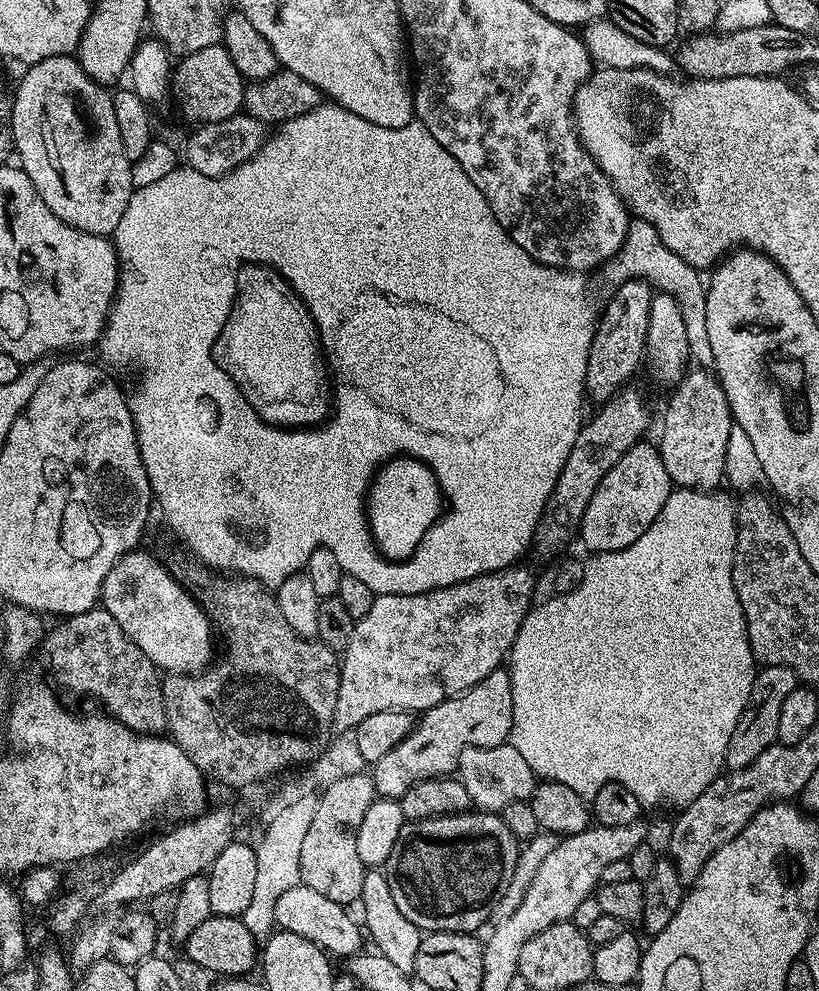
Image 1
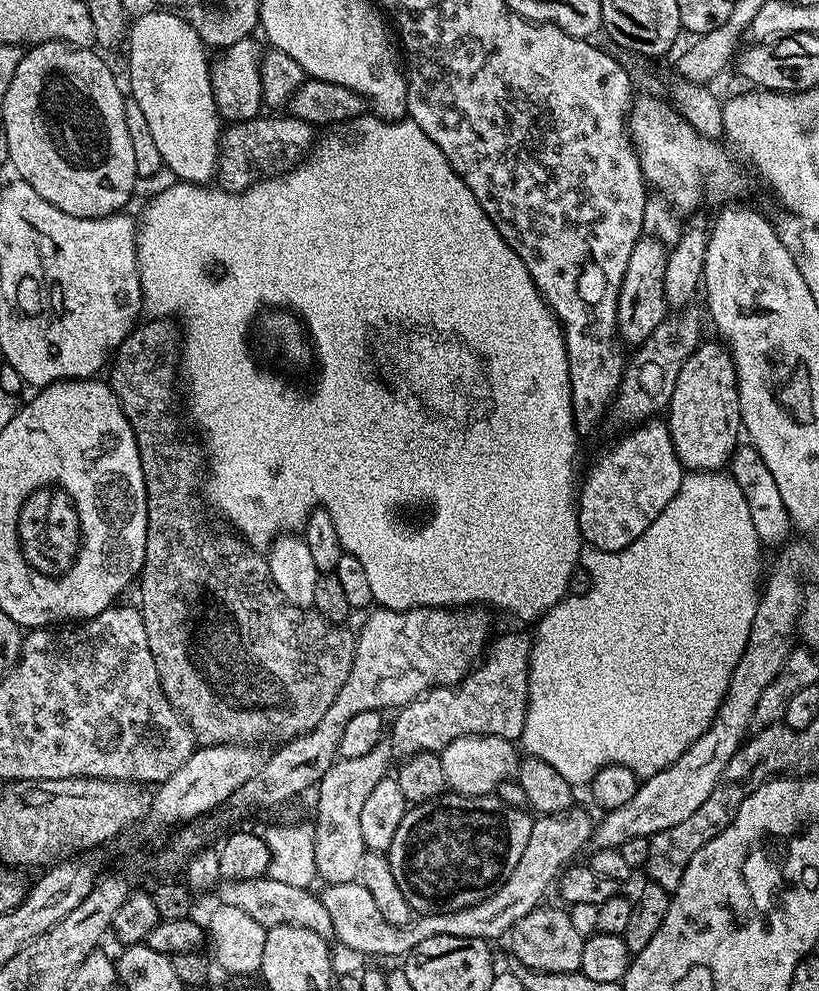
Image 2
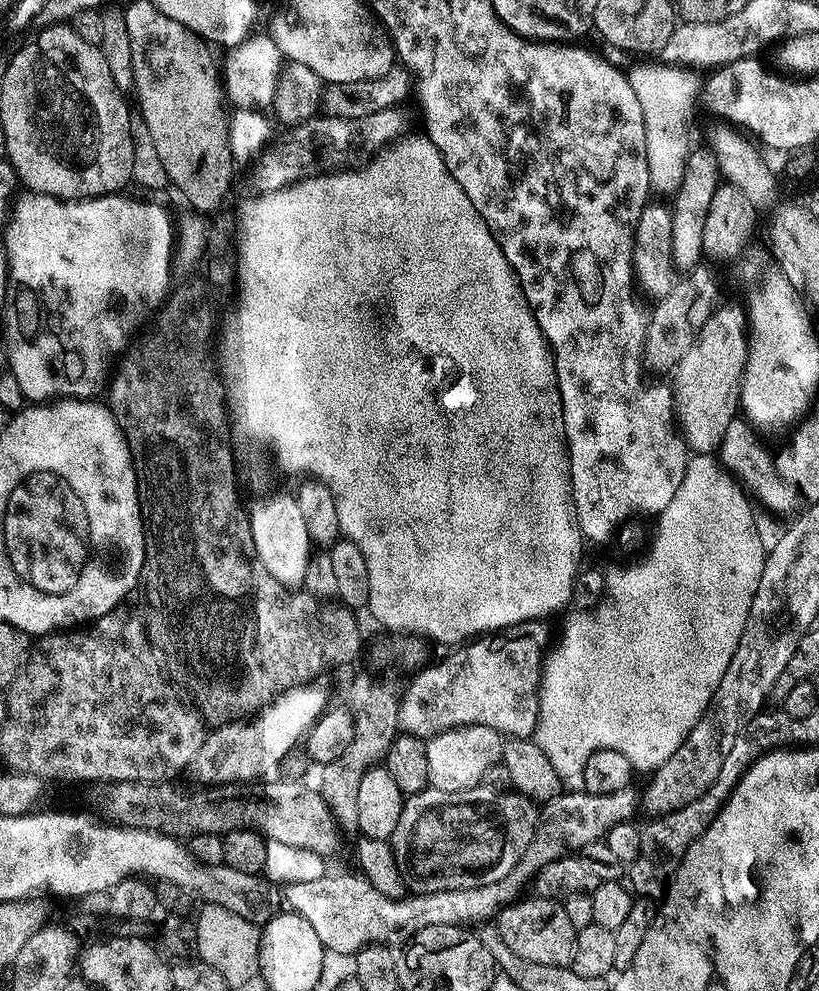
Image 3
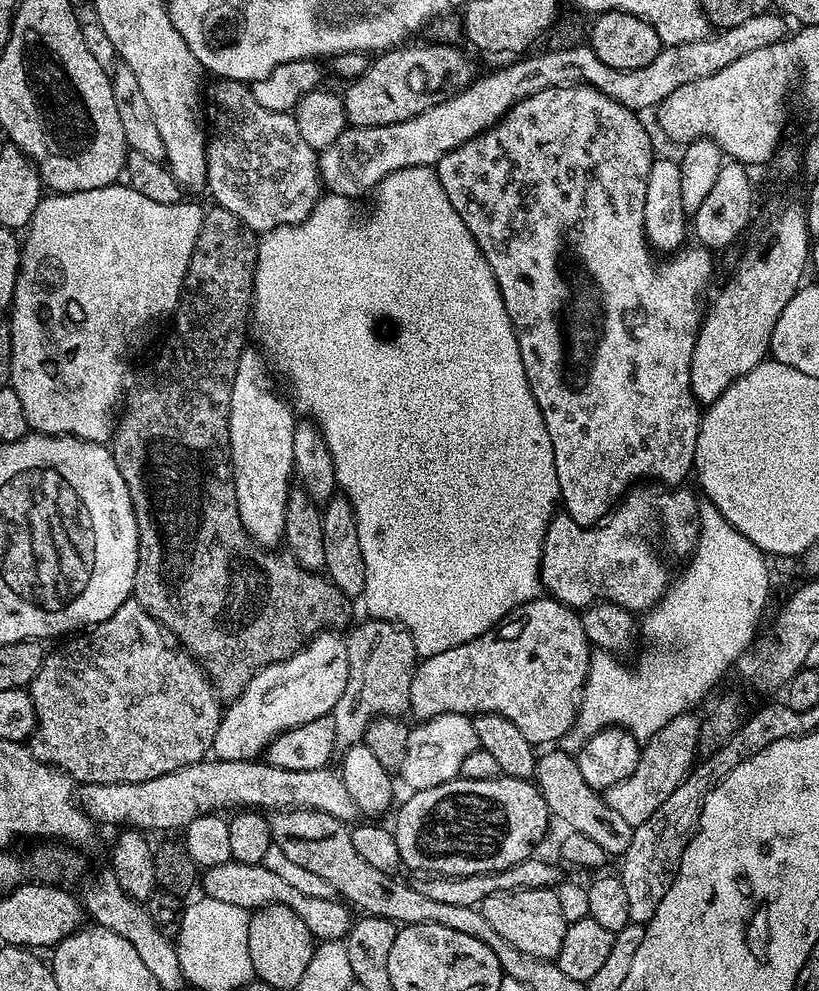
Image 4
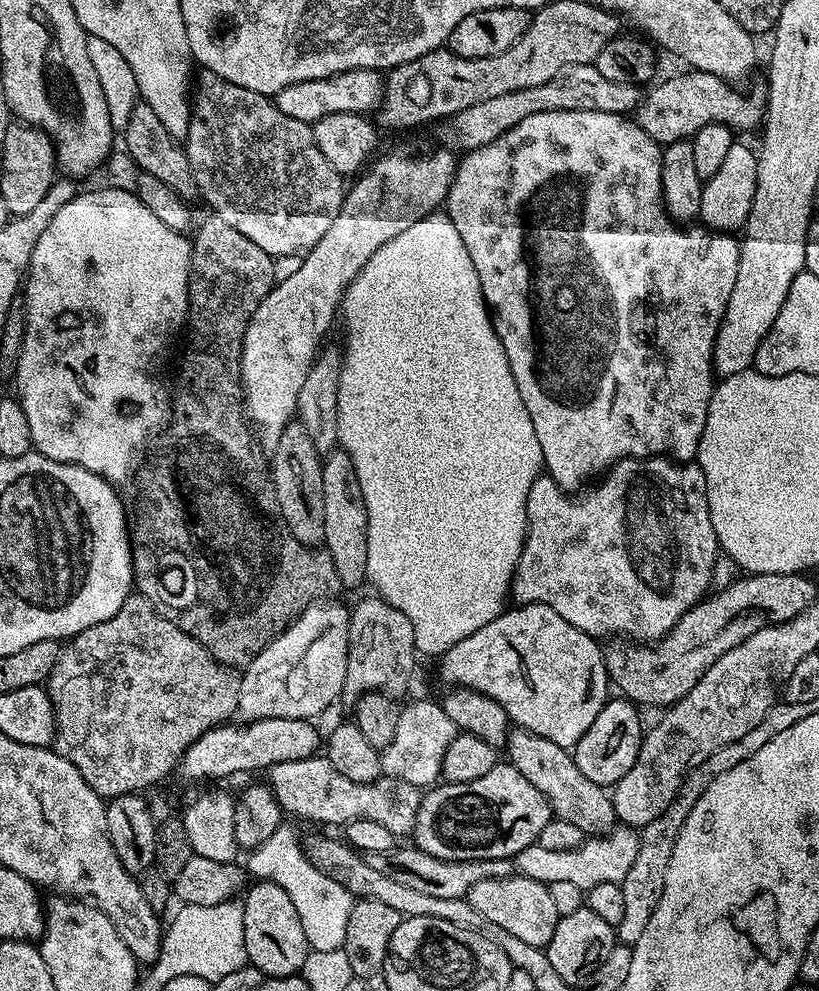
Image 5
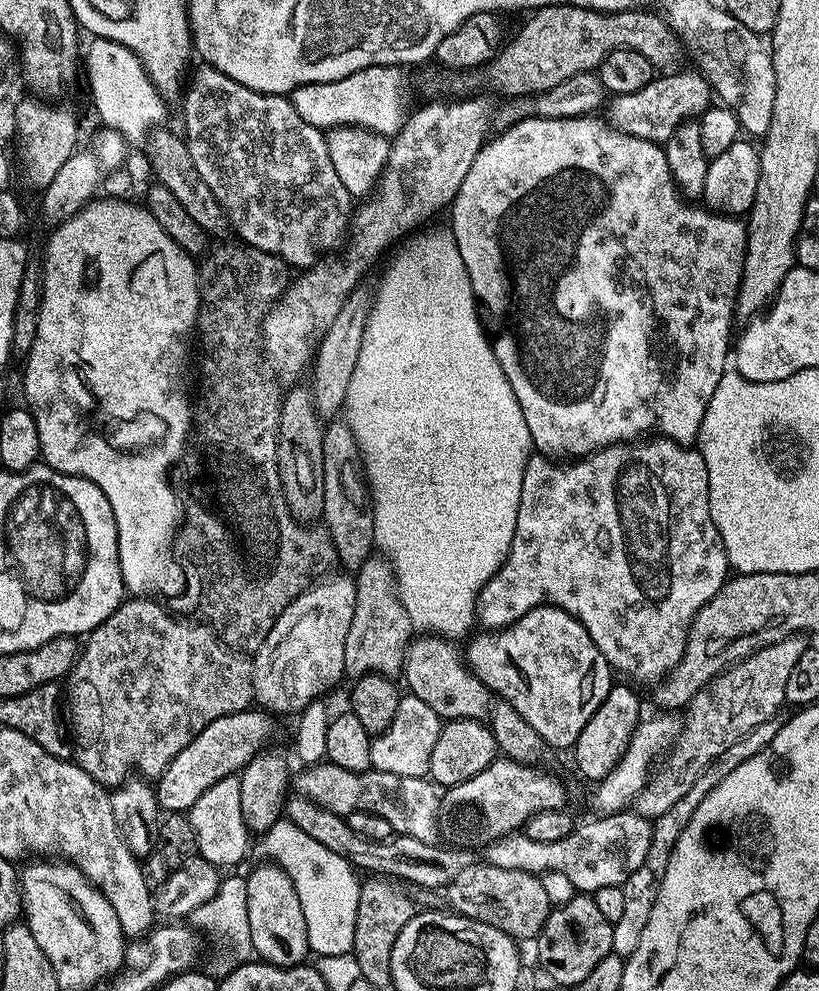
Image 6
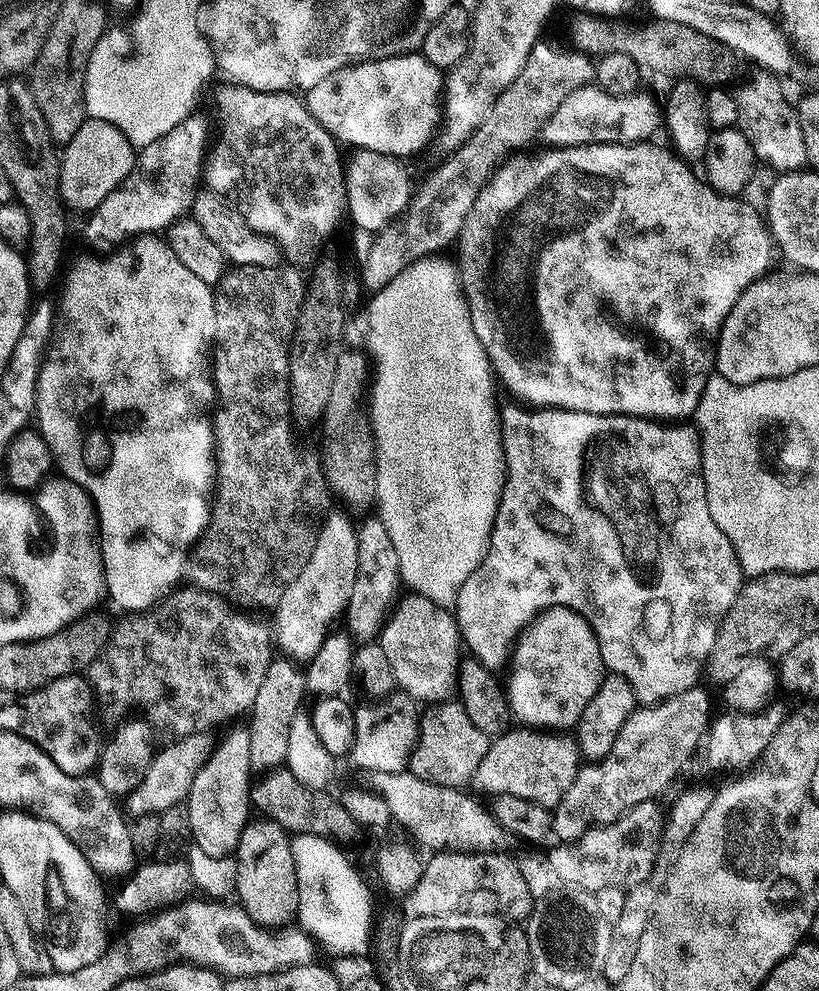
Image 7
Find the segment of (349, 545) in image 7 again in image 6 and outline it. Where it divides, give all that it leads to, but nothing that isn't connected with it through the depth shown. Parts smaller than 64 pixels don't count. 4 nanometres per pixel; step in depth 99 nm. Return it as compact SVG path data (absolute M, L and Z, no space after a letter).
M328 574L317 579L302 594L298 594L298 598L290 602L290 606L282 610L270 634L266 634L262 646L257 648L251 657L254 700L261 709L269 713L274 714L274 711L299 713L301 709L321 695L319 692L327 684L332 684L339 676L345 675L346 634L350 634L350 622L354 622L356 582L351 575L332 575Z

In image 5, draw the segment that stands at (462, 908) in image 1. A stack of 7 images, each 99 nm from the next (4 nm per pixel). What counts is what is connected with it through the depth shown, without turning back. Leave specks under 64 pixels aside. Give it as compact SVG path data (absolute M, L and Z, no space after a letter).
M497 762L490 774L482 774L482 778L474 778L474 782L444 782L429 787L420 797L414 844L426 854L434 854L434 858L443 860L512 860L526 850L526 846L539 841L543 827L552 819L552 807L544 795L533 784L526 782L526 778L522 778L522 774L518 774L511 764Z

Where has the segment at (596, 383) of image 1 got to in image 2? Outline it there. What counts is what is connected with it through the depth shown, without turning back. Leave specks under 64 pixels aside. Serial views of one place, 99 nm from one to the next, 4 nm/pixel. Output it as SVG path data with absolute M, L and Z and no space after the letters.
M645 234L641 235L634 250L630 250L616 311L617 335L627 347L637 348L654 332L655 327L665 320L669 304L664 296L663 275L666 274L668 254L669 249L663 242Z

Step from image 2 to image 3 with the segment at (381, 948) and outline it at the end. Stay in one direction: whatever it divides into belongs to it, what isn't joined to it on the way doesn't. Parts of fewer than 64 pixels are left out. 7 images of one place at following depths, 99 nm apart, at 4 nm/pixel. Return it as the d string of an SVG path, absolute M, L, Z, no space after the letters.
M321 874L314 882L304 882L304 888L292 888L296 896L282 896L291 911L297 912L310 926L314 926L314 934L327 950L338 950L338 954L355 954L368 944L386 944L389 946L407 945L416 933L431 924L467 925L467 920L476 920L479 916L488 916L499 909L502 888L500 884L483 884L473 888L463 888L457 892L433 892L431 894L408 894L395 901L388 896L378 894L371 882L357 876L328 876Z

